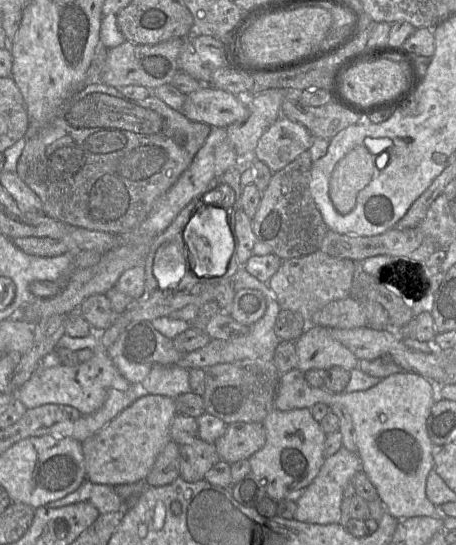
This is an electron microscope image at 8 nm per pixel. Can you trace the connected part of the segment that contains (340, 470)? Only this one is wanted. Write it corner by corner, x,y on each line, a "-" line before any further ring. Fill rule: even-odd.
341,447
336,453
326,457
322,469
307,489
295,497
295,519
316,524
339,523
341,518
341,503
346,487
353,483
353,478
360,470
360,459
357,453

